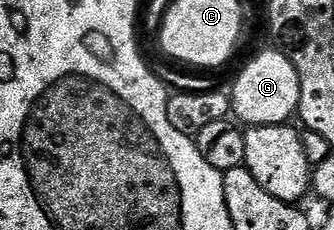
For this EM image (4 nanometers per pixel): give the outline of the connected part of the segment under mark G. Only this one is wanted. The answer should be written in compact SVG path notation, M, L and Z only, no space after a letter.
M280 51L261 53L254 61L245 65L245 70L237 77L231 88L231 109L238 122L246 126L283 125L289 116L297 113L299 103L299 74L289 62L289 58Z

